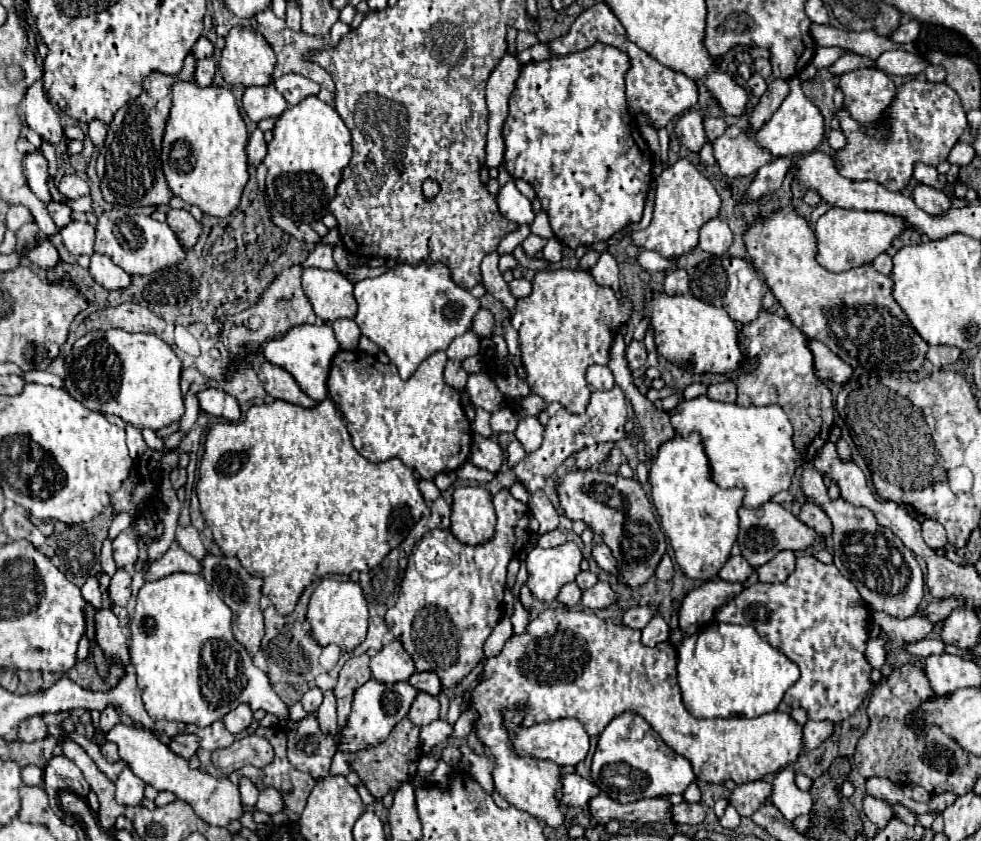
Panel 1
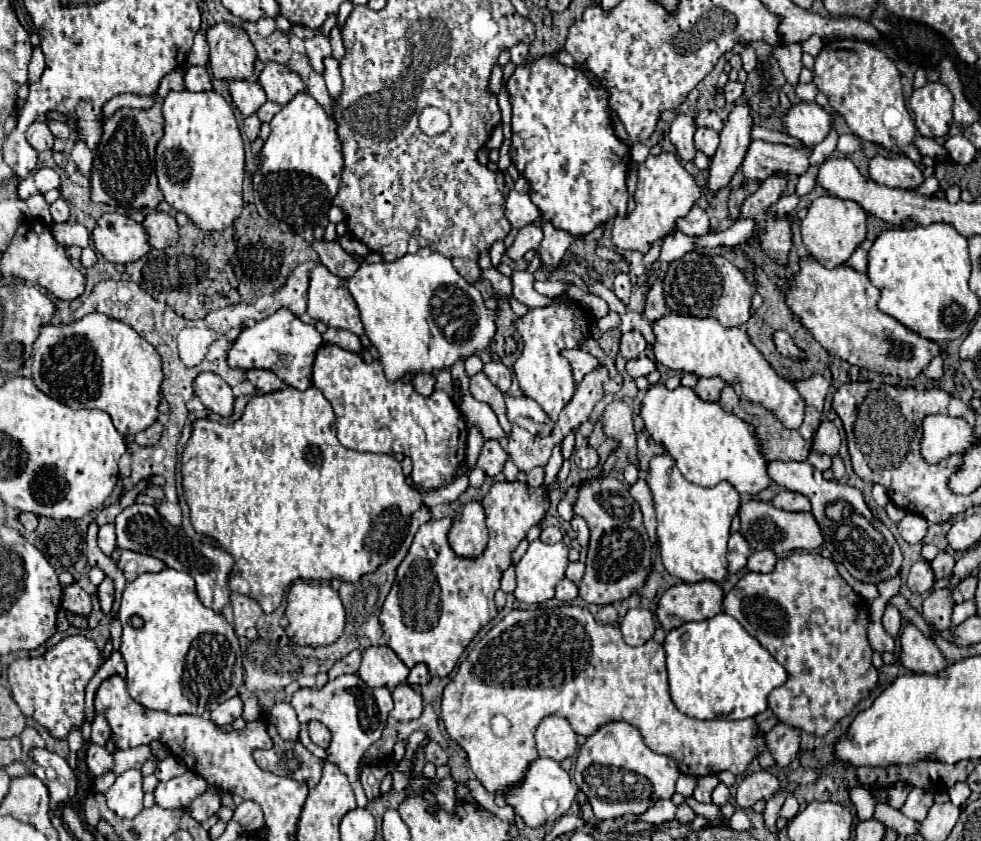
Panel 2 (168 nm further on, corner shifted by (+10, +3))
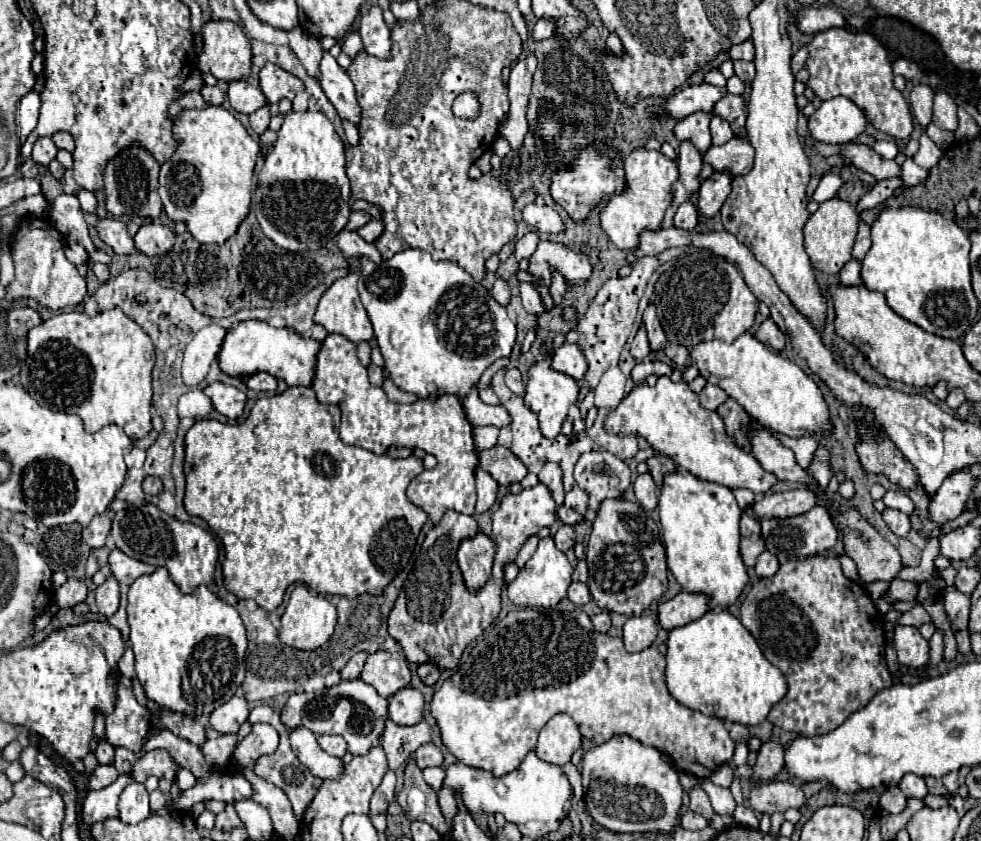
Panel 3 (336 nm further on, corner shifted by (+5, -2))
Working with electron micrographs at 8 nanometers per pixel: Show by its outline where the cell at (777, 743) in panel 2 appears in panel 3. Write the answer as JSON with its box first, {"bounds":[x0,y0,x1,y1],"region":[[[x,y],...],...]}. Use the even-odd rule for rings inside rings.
{"bounds":[753,737,785,781],"region":[[[771,737],[769,741],[763,743],[761,751],[757,753],[753,779],[769,781],[775,775],[779,775],[783,769],[785,769],[785,747],[781,745],[779,739]]]}

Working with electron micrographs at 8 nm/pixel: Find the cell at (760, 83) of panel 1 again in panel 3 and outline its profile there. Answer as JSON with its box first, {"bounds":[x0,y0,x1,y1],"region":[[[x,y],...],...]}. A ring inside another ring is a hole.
{"bounds":[665,83,727,119],"region":[[[709,83],[693,85],[693,87],[685,87],[677,91],[675,95],[671,95],[665,103],[665,109],[669,117],[675,117],[675,119],[683,119],[685,115],[691,115],[697,111],[711,113],[717,101],[721,101],[725,95],[727,95],[725,87],[715,87]]]}

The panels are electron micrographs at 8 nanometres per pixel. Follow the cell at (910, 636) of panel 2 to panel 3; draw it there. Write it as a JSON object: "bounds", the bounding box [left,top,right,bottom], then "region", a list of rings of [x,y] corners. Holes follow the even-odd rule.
{"bounds":[895,627,929,669],"region":[[[895,627],[895,651],[901,665],[921,669],[929,665],[929,641],[917,627]]]}

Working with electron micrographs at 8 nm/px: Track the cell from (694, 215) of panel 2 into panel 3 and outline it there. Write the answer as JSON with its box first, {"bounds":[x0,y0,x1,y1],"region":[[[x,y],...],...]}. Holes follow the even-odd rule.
{"bounds":[675,201,699,231],"region":[[[691,201],[681,203],[681,207],[675,213],[675,227],[691,231],[691,229],[697,227],[697,223],[699,223],[699,213],[697,213],[695,205]]]}

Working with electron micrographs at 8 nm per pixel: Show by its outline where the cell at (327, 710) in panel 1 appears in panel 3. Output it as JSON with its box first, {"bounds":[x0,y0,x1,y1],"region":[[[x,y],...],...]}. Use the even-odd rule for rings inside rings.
{"bounds":[317,735,347,757],"region":[[[319,735],[317,741],[319,741],[321,749],[327,751],[329,755],[343,757],[343,755],[347,753],[347,749],[345,749],[345,741],[343,741],[343,737],[339,737],[339,735]]]}

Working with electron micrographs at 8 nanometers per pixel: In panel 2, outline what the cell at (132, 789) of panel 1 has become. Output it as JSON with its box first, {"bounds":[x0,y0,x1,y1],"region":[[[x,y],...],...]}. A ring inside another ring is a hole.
{"bounds":[106,770,142,818],"region":[[[126,770],[106,792],[108,808],[120,818],[134,818],[142,812],[142,774],[138,770]]]}

